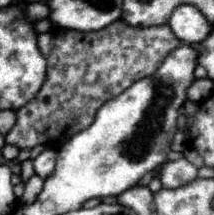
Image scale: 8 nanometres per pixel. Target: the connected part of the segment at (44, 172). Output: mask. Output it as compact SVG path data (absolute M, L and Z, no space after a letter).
M45 149L35 161L33 161L33 167L35 167L35 173L43 179L51 177L51 173L55 171L55 161L57 161L57 151L55 149Z

